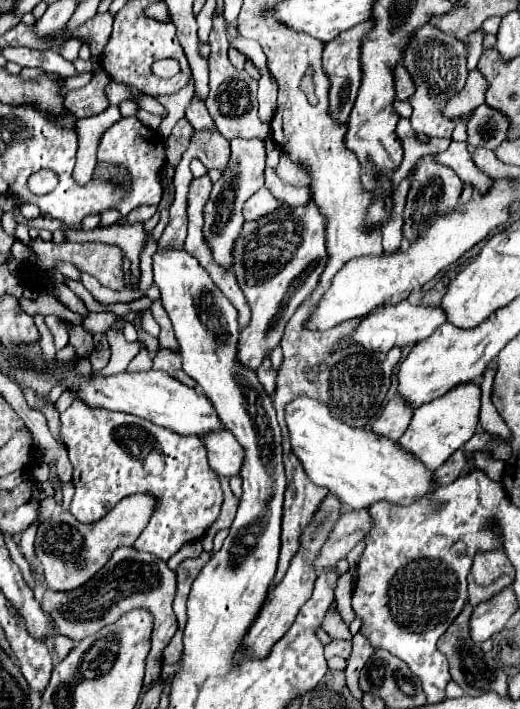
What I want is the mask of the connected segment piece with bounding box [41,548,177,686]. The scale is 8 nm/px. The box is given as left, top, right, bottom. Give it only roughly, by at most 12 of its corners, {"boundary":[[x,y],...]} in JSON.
{"boundary":[[119,548],[83,586],[45,590],[59,634],[81,642],[125,610],[155,616],[145,686],[177,620],[177,574]]}

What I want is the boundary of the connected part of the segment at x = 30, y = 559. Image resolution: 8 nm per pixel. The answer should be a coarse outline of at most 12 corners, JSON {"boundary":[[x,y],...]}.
{"boundary":[[38,524],[21,532],[20,549],[32,571],[39,570],[34,546]]}

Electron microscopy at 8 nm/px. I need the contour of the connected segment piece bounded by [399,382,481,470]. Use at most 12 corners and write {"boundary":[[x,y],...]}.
{"boundary":[[479,382],[419,406],[399,444],[437,470],[475,434]]}

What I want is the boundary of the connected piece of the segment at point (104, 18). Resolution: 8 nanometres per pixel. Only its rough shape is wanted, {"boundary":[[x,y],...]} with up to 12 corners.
{"boundary":[[109,12],[97,14],[71,36],[89,42],[99,56],[109,42]]}

